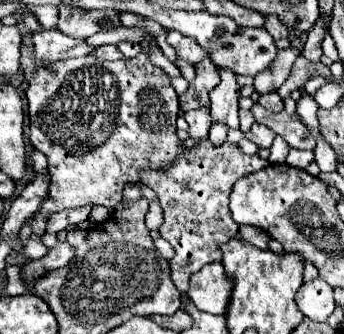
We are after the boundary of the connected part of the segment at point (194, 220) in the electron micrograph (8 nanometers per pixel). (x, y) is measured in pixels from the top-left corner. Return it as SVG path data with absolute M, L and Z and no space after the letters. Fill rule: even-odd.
M203 139L177 155L169 167L141 171L139 183L155 191L165 211L165 221L159 227L159 233L175 249L175 257L169 261L169 267L171 279L181 293L187 293L191 273L197 273L207 263L221 261L219 243L237 237L259 249L267 249L269 235L253 225L237 225L229 211L229 195L237 179L267 165L269 161L257 155L245 155L237 143L223 141L221 145L213 145L209 139Z

